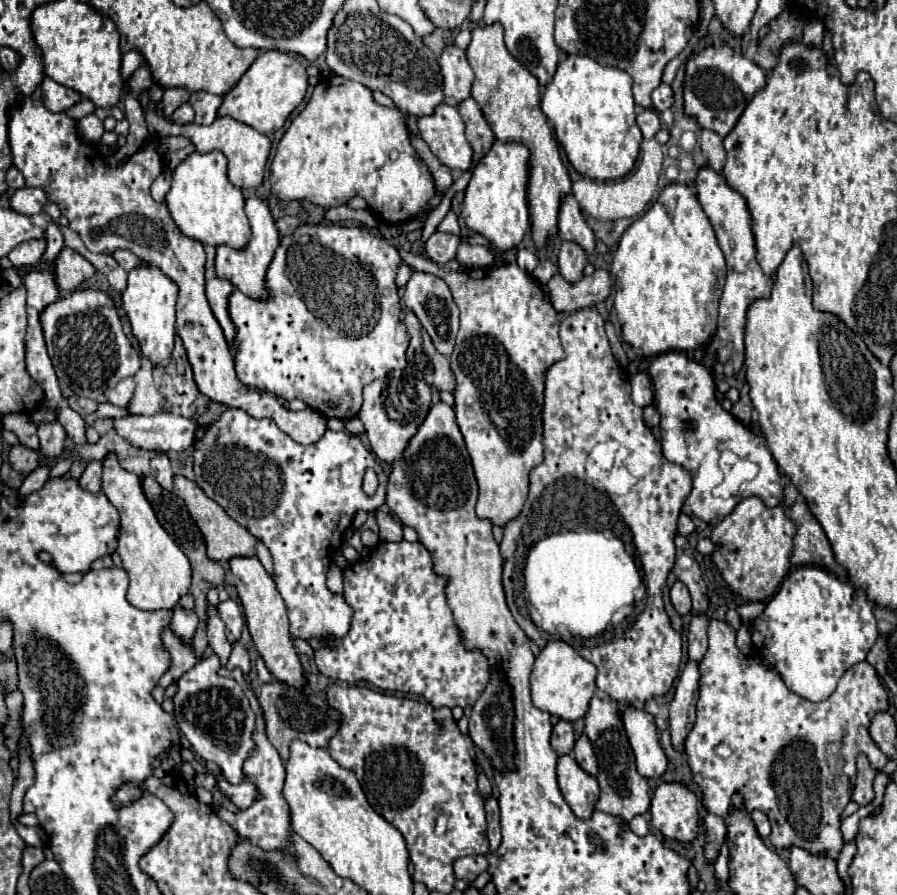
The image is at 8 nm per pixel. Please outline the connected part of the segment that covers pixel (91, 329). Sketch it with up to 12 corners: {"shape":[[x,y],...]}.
{"shape":[[74,290],[40,312],[56,376],[124,408],[140,354],[112,298]]}

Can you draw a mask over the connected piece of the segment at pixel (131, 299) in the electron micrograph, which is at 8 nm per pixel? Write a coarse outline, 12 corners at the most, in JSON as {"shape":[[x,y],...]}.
{"shape":[[156,266],[128,274],[122,308],[142,356],[168,366],[178,286]]}

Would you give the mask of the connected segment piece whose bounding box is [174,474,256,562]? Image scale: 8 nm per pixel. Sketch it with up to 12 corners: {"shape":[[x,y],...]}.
{"shape":[[194,480],[174,488],[204,534],[208,556],[256,554],[256,538]]}

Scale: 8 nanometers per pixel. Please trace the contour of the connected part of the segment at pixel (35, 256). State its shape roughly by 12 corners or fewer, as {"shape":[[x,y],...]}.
{"shape":[[28,240],[18,244],[10,262],[34,266],[46,250],[46,240]]}

